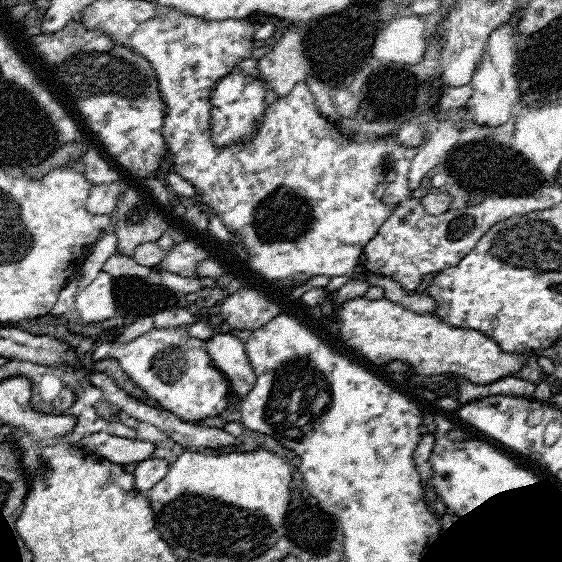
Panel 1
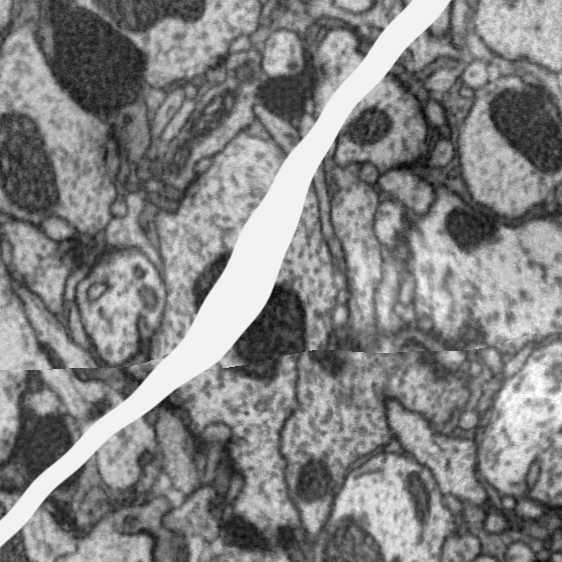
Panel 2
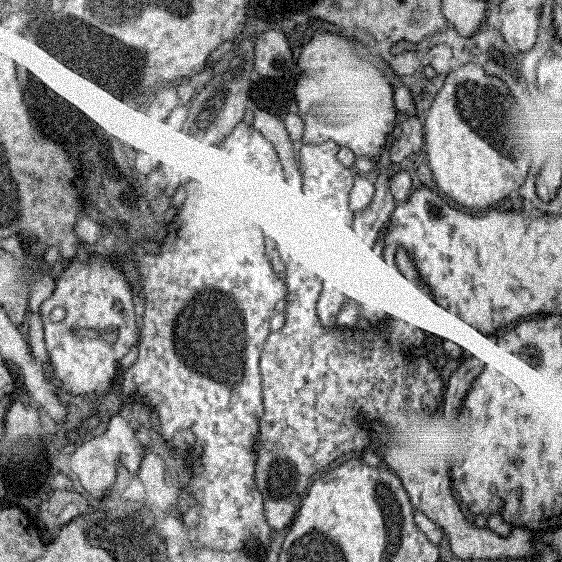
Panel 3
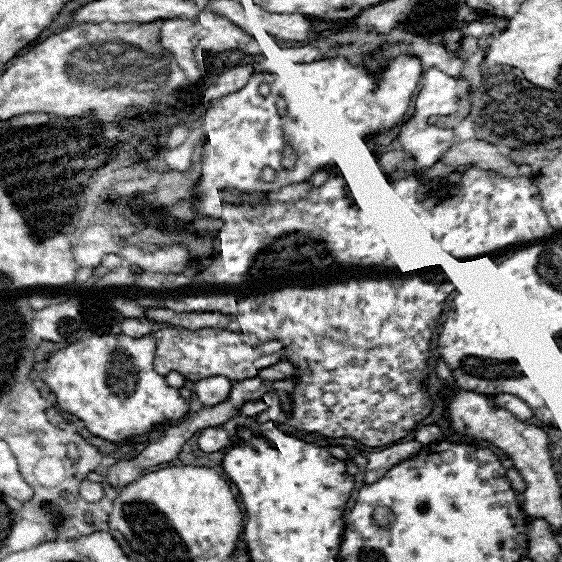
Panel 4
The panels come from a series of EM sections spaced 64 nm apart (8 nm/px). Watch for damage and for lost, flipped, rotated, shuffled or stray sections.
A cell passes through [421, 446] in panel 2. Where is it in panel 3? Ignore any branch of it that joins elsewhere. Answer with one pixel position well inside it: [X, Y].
[426, 478]

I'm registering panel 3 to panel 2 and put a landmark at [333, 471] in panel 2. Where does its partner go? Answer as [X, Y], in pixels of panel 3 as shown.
[298, 474]

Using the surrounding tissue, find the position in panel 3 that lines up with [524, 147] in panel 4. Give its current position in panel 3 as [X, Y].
[166, 541]

